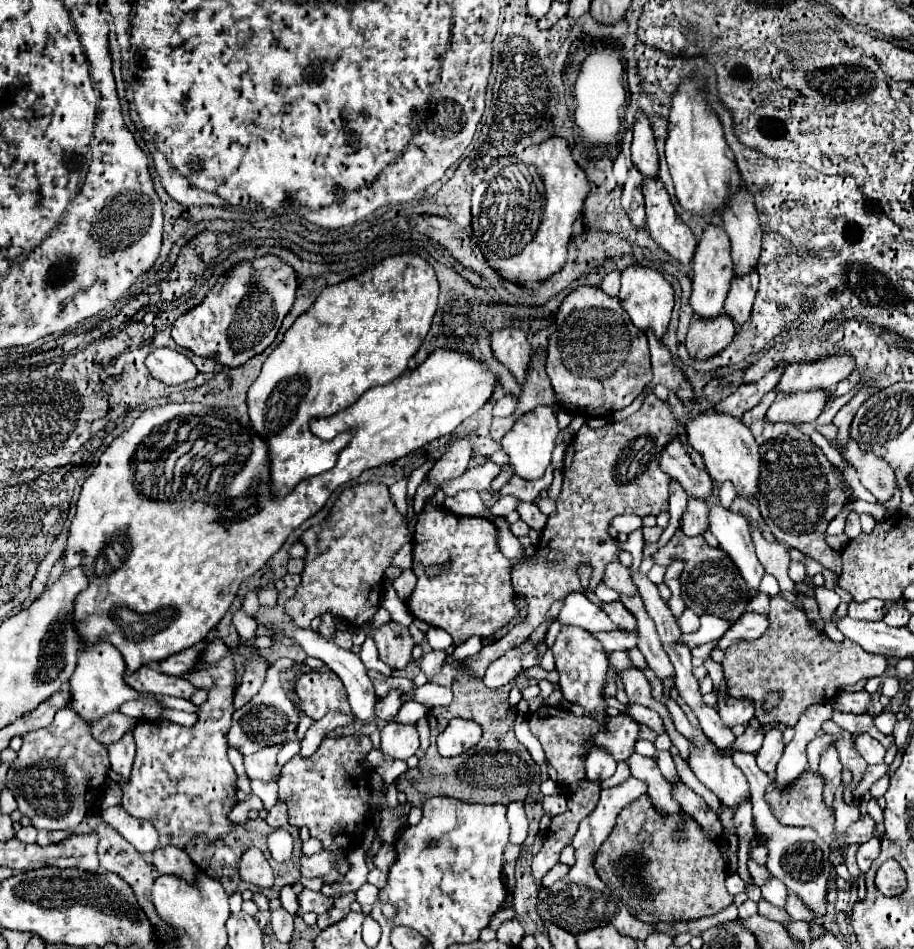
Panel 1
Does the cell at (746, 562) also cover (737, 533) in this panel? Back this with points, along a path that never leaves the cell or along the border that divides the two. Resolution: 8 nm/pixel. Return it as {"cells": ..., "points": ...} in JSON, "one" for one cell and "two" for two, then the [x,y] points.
{"cells":"one","points":[[740,548]]}

